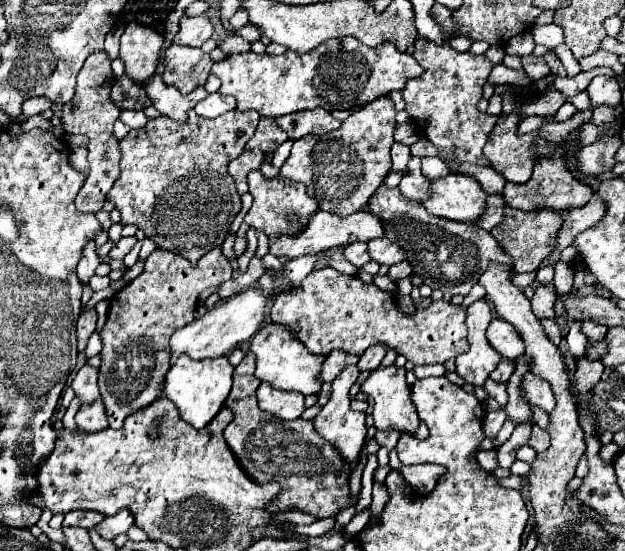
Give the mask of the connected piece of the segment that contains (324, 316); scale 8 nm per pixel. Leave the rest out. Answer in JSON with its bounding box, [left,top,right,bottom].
[271,268,467,364]

